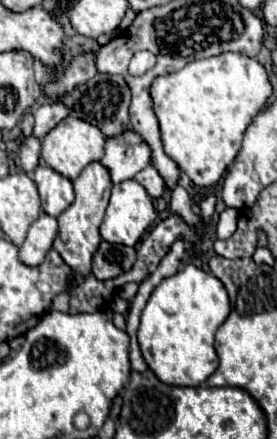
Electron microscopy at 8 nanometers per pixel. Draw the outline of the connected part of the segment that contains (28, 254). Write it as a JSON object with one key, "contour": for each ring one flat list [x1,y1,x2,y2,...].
{"contour":[[41,213,39,219,29,227,27,239,19,249,19,259,31,267,41,265,45,255,53,247,55,235,57,235,57,219,47,213]]}

